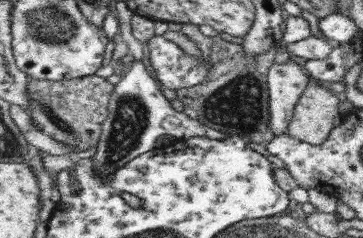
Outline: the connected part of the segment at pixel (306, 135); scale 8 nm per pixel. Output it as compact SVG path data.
M313 78L308 80L306 89L303 89L292 109L285 134L311 145L319 145L333 129L335 115L341 115L339 99L331 90L317 85Z

